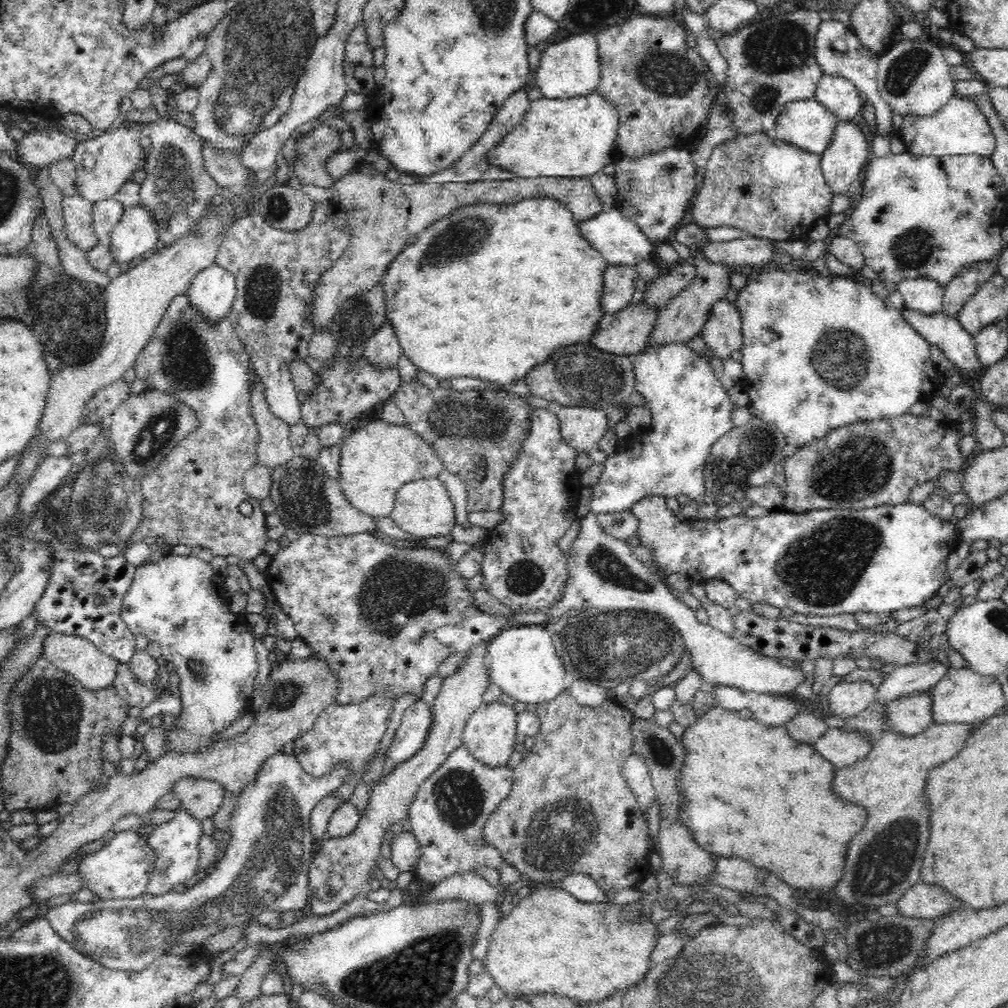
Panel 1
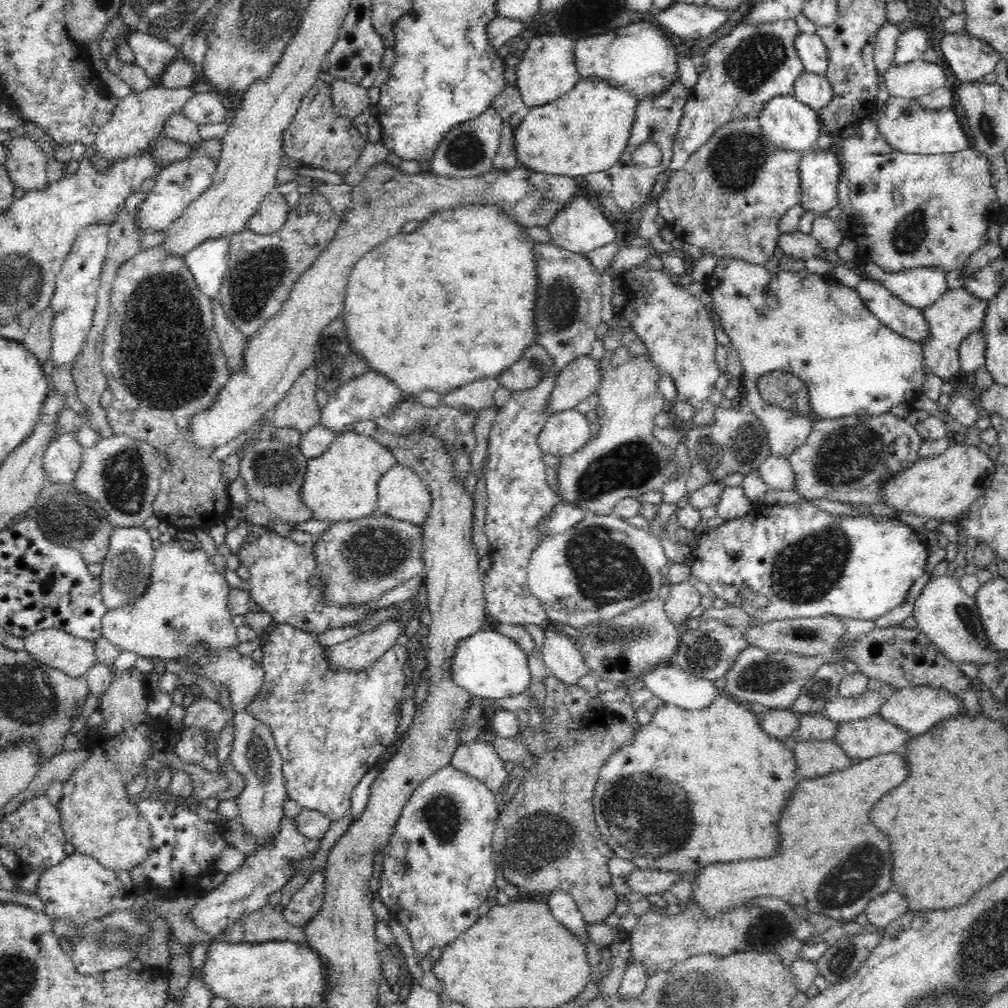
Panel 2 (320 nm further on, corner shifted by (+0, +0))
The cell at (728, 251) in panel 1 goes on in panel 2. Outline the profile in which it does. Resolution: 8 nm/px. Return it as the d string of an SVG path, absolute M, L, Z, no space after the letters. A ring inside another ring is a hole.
M800 231L782 234L776 248L778 255L790 255L804 260L823 258L826 252L826 249L812 235Z

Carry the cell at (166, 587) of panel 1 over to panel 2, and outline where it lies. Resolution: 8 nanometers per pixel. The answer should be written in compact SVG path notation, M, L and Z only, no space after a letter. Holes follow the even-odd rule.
M176 539L162 543L155 550L150 583L146 592L134 604L124 604L120 608L112 608L102 617L103 637L107 638L121 651L136 652L147 658L160 660L184 659L190 665L207 663L212 655L222 649L236 649L240 641L236 635L236 626L232 623L233 614L228 608L230 585L226 577L220 573L202 548L184 550Z

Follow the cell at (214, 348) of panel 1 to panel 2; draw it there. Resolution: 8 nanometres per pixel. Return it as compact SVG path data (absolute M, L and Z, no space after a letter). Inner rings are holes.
M164 243L146 250L141 249L141 251L137 252L129 261L119 266L111 292L110 318L108 318L108 325L106 326L106 330L104 330L102 348L103 362L100 362L102 372L107 380L107 388L109 388L113 394L112 403L107 408L108 423L110 423L110 427L112 427L113 435L126 435L126 437L149 442L167 457L164 472L159 480L160 490L154 502L154 514L161 521L176 526L178 531L194 532L196 529L210 529L211 526L230 518L233 513L228 494L229 486L226 487L224 481L222 481L221 464L223 461L220 463L220 461L212 461L212 459L210 459L210 454L216 448L214 446L208 446L208 448L200 446L200 448L197 448L197 446L193 446L193 444L187 440L187 437L190 436L190 420L192 420L192 416L196 416L196 413L209 407L215 401L216 395L219 395L219 392L223 390L224 385L228 382L229 376L233 372L228 367L227 357L221 350L222 345L214 326L212 301L200 291L193 274L186 264L185 258L178 255L168 255Z

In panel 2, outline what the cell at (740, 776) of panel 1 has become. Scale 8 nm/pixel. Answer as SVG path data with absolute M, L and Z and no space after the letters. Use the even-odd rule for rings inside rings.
M725 693L718 695L706 708L700 710L688 710L670 703L658 706L650 722L636 728L633 741L615 750L600 768L592 803L598 831L604 843L614 851L616 856L633 862L637 868L661 870L662 872L684 872L690 875L712 863L755 858L767 859L772 856L779 846L776 820L780 818L780 810L784 808L786 798L792 796L792 789L798 786L802 778L796 775L798 767L796 767L793 749L786 746L782 740L766 734L759 725L759 721L759 716L746 704L730 698Z

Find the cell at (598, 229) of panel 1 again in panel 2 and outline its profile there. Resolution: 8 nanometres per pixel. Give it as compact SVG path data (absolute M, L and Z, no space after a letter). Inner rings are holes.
M576 195L571 201L559 210L559 213L545 226L550 235L551 242L570 252L586 255L591 250L596 250L605 244L616 240L616 230L612 221L605 217L605 213L598 203L588 195Z

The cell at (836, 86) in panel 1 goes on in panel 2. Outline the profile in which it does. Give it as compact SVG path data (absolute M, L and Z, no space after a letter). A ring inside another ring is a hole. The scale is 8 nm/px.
M805 70L793 85L793 96L817 111L826 106L834 96L834 89L827 75L814 74Z

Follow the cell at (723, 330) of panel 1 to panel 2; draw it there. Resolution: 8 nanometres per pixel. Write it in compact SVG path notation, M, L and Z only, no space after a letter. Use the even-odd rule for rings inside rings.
M645 261L613 274L612 308L616 316L628 319L631 331L644 342L652 365L675 381L677 397L674 401L686 402L697 412L691 420L696 428L714 421L715 407L710 396L721 374L715 360L714 322L704 305L686 287L670 281L671 274L649 268Z

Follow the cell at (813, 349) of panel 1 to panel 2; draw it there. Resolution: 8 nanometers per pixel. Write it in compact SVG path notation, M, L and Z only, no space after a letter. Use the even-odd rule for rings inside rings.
M724 257L718 259L714 272L704 279L704 284L714 299L715 312L720 317L720 324L724 333L731 340L731 346L736 349L740 363L744 368L741 386L743 387L742 397L748 401L747 410L752 411L758 417L768 434L769 445L772 456L788 458L799 446L802 446L809 438L814 424L822 420L834 420L835 418L847 417L852 415L878 416L890 412L894 406L906 404L914 406L917 398L924 394L922 392L922 382L926 378L927 368L922 355L920 342L902 337L892 329L882 325L882 322L872 314L872 310L864 305L860 295L855 288L842 286L840 283L830 280L822 275L810 273L807 270L792 272L781 270L779 273L772 273L764 265L752 264L737 258Z

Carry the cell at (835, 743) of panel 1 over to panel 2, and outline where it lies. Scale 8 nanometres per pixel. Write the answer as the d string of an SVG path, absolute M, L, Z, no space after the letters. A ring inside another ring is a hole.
M833 739L797 741L792 749L798 767L796 775L802 779L824 777L852 766L852 758Z

